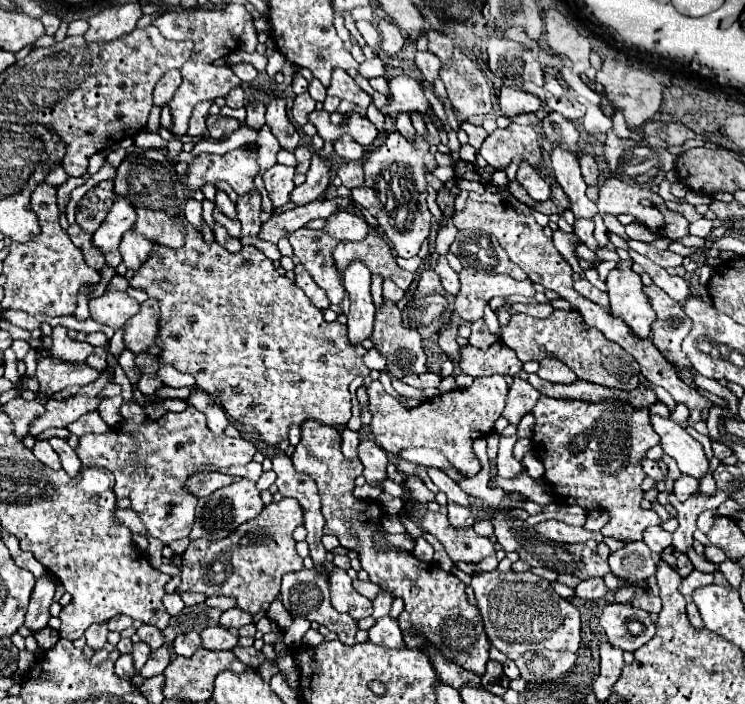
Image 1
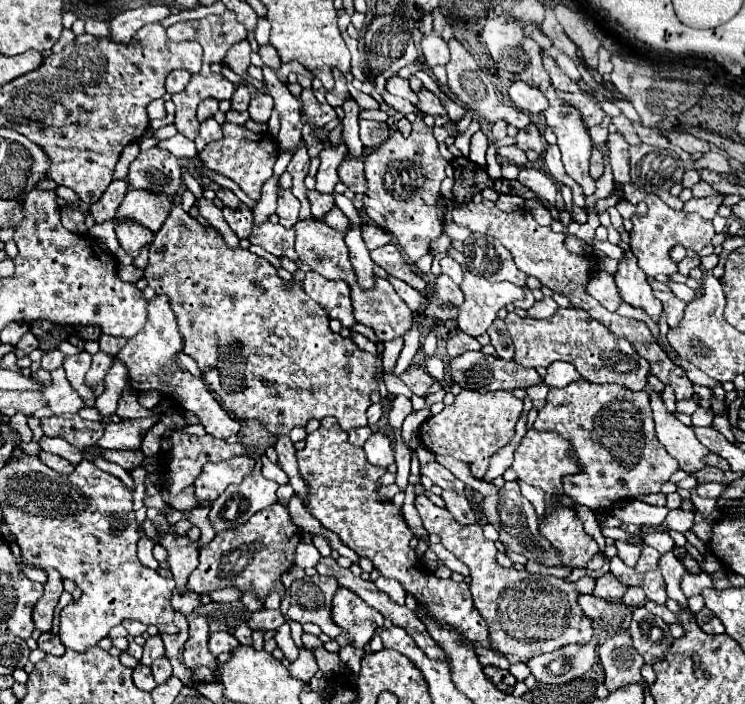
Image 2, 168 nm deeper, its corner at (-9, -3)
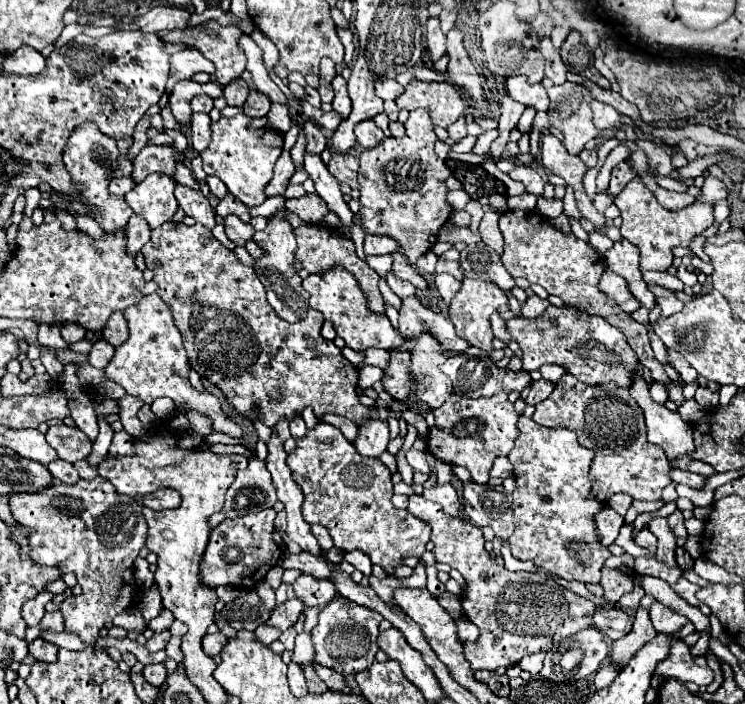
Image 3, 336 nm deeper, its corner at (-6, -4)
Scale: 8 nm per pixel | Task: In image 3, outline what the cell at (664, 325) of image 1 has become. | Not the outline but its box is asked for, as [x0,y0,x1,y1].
[648,283,682,317]

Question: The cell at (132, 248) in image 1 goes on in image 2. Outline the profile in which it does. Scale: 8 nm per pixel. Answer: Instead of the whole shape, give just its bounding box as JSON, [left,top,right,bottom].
[115,220,153,258]

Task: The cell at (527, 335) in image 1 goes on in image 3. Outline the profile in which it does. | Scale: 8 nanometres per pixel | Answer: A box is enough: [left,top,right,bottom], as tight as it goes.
[506,305,640,387]

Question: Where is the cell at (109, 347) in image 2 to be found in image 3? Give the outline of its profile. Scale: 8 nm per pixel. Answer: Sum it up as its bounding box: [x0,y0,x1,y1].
[102,313,128,347]

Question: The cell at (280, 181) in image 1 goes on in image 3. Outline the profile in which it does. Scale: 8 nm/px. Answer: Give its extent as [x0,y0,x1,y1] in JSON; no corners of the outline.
[254,209,308,321]

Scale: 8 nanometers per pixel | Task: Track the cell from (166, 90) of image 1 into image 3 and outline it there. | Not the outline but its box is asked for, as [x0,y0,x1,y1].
[166,47,214,93]

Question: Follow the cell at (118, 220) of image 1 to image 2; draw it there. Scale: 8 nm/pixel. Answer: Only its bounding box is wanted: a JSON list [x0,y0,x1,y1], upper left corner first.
[117,190,173,232]

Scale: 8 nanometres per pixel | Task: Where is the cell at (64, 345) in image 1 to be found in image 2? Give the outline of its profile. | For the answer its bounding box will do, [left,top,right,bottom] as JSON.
[63,352,95,408]

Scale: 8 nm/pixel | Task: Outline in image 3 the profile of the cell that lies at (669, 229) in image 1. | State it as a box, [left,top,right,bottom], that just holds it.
[614,177,714,271]

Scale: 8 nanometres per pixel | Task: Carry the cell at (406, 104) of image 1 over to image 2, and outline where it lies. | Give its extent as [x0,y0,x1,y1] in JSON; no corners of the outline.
[385,76,417,104]

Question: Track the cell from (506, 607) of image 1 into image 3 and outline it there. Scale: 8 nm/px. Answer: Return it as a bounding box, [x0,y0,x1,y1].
[408,495,596,671]

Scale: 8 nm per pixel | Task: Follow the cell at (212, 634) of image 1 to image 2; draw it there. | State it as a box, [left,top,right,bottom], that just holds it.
[209,632,239,656]

